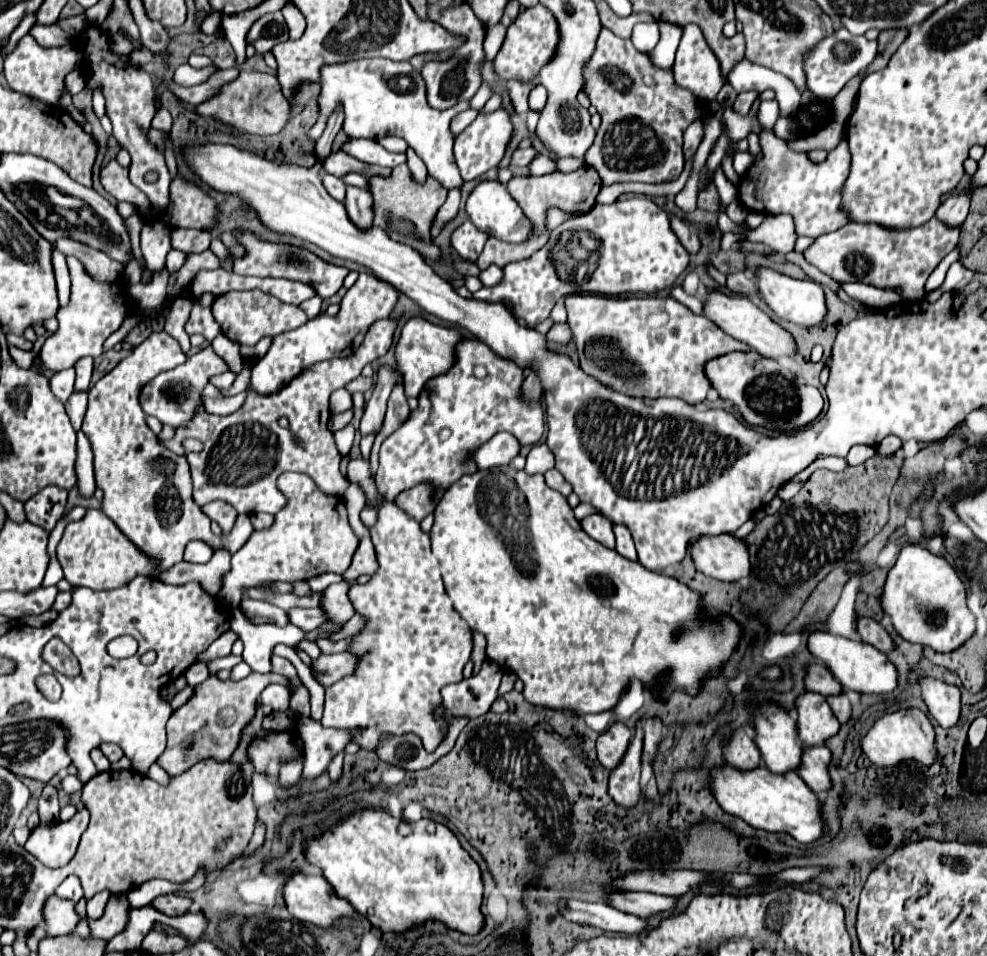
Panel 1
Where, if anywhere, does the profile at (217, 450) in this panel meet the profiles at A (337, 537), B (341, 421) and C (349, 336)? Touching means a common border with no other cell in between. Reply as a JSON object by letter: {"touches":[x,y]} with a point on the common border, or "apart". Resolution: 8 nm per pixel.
{"A":{"touches":[309,478]},"B":{"touches":[328,424]},"C":{"touches":[321,361]}}

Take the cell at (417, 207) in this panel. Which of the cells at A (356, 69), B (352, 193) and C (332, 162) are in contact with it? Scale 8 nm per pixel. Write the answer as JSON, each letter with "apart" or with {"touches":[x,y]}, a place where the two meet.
{"A":{"touches":[438,182]},"B":{"touches":[373,205]},"C":{"touches":[382,175]}}

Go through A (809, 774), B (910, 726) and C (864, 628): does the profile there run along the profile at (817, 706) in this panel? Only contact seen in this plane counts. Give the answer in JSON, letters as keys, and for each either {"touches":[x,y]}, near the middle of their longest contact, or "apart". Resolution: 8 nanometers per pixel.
{"A":{"touches":[814,746]},"B":"apart","C":"apart"}

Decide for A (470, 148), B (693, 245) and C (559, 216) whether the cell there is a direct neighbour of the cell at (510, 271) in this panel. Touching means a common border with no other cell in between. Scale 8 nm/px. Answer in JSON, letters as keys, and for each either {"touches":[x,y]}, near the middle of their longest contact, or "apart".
{"A":"apart","B":{"touches":[677,236]},"C":{"touches":[565,221]}}

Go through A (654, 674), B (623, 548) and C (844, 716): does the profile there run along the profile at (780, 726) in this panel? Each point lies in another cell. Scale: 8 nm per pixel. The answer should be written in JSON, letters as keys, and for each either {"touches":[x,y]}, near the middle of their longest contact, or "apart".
{"A":"apart","B":"apart","C":"apart"}

